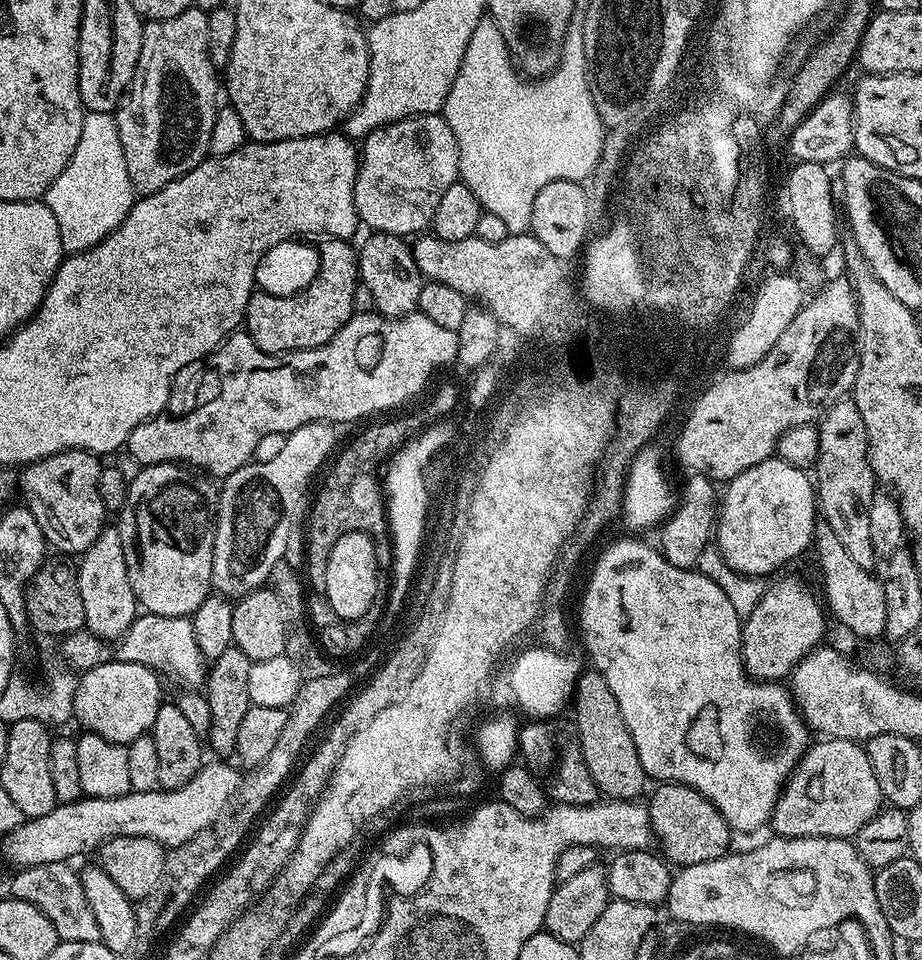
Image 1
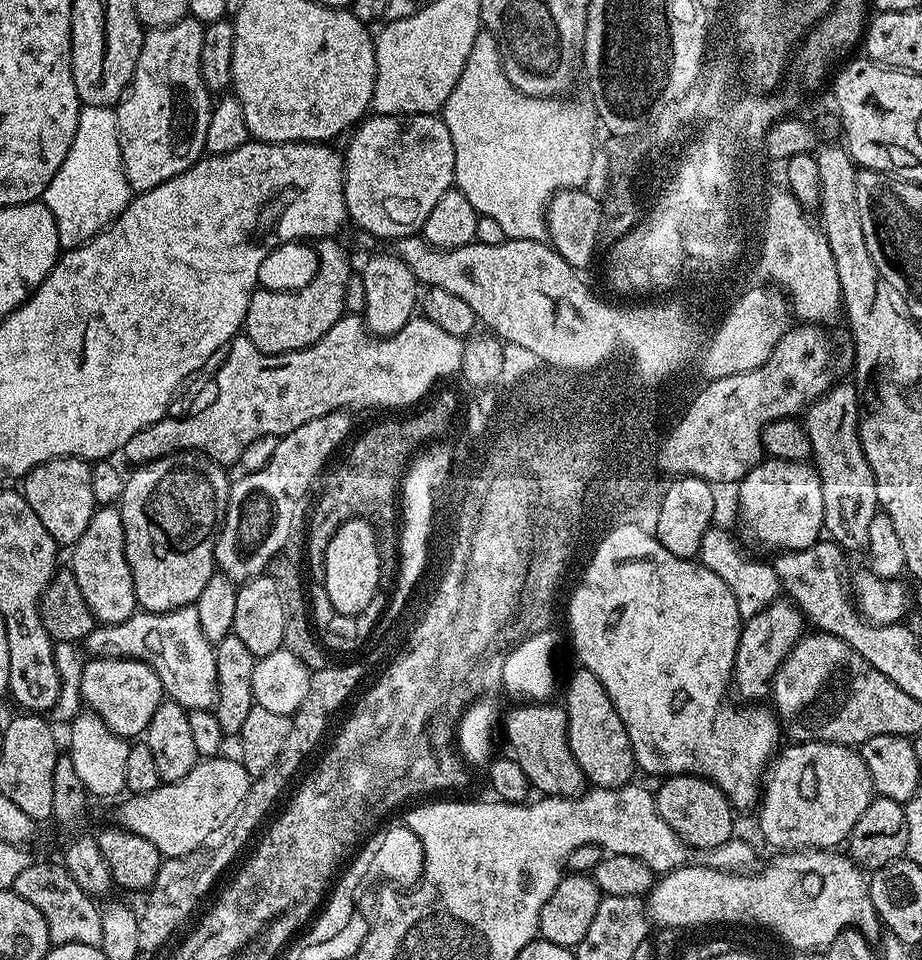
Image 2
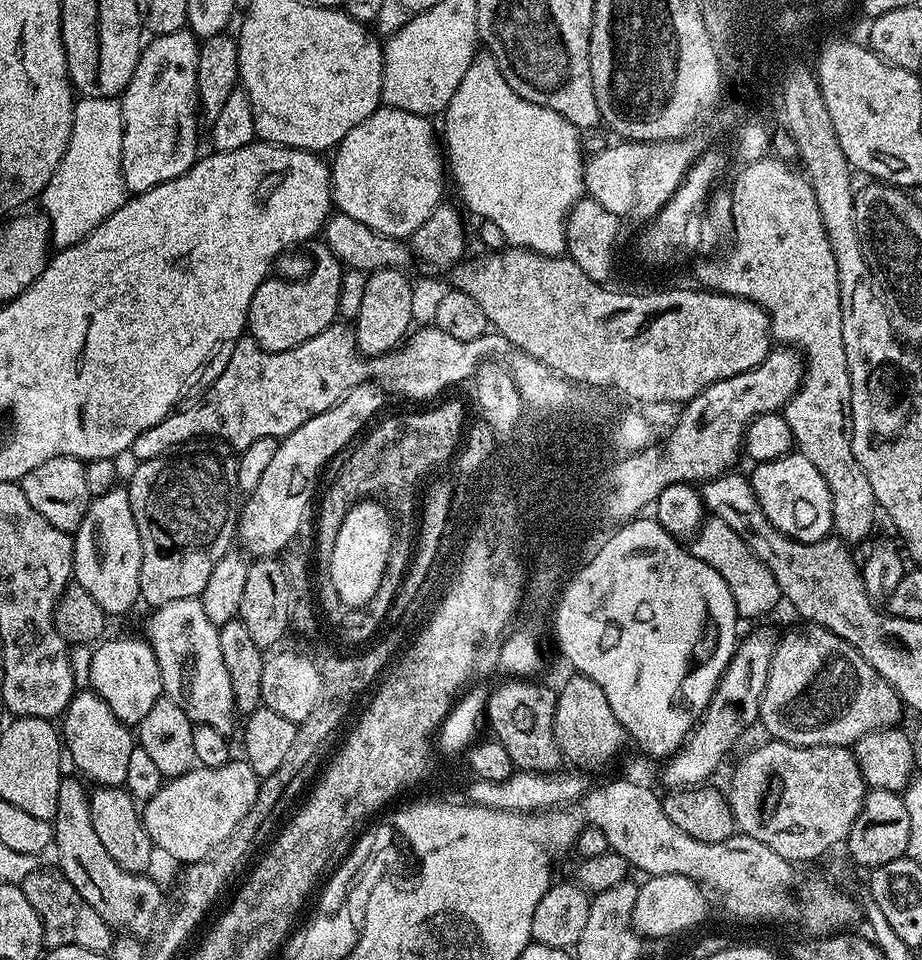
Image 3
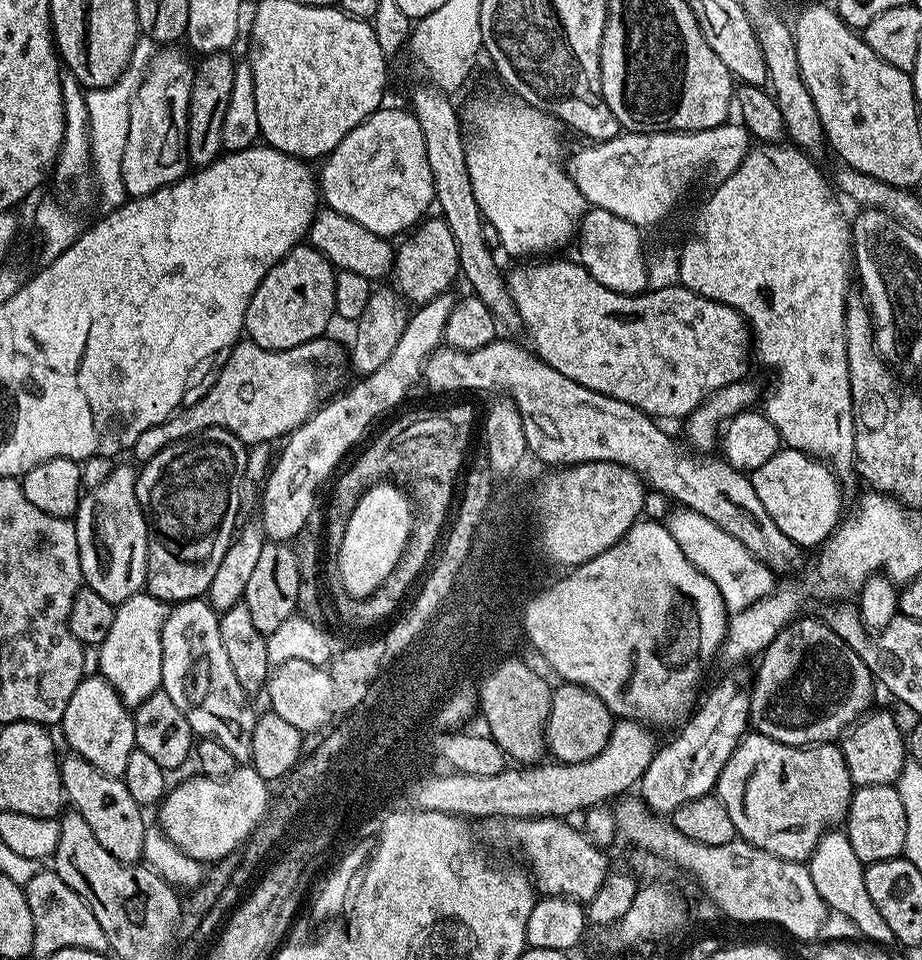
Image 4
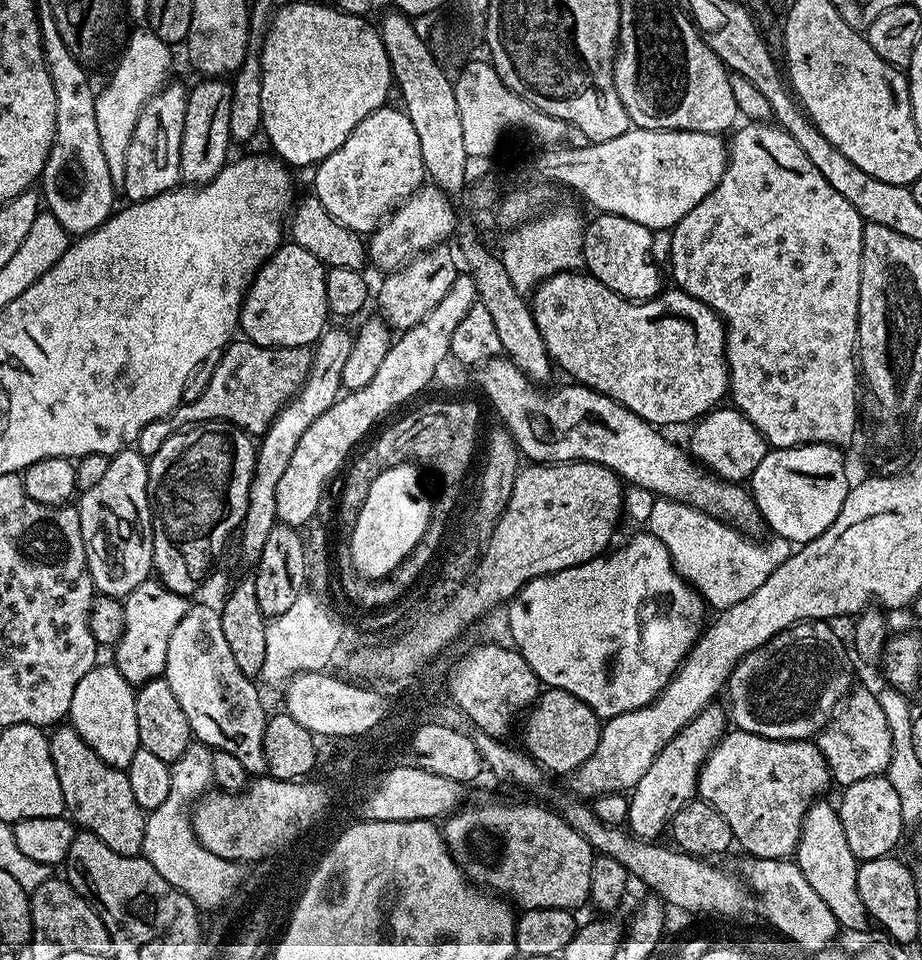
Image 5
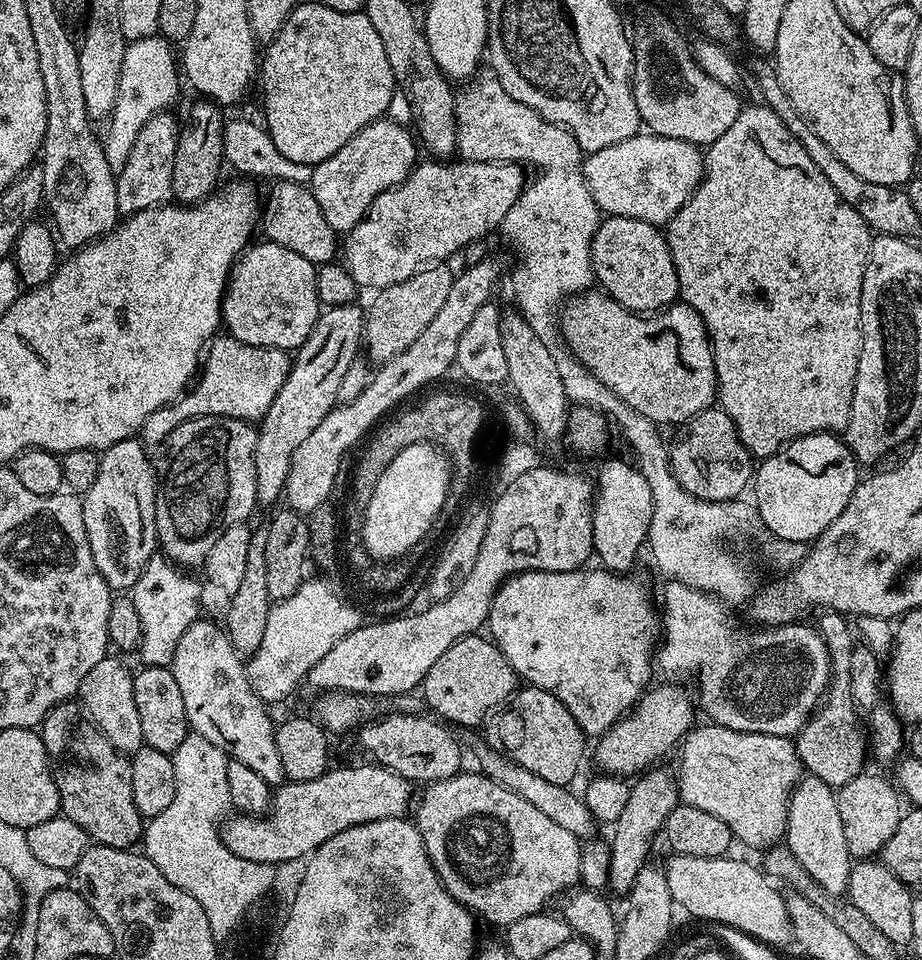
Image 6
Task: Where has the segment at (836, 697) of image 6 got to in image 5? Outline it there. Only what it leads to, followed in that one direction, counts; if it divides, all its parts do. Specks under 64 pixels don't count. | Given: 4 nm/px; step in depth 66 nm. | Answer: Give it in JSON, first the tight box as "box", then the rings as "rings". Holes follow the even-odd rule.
{"box":[814,691,892,786],"rings":[[[853,691],[847,697],[843,707],[833,715],[814,740],[816,747],[824,756],[824,761],[828,764],[828,773],[837,785],[840,783],[840,786],[862,782],[862,778],[883,776],[890,766],[892,753],[890,726],[886,726],[886,717],[877,697],[859,691]]]}

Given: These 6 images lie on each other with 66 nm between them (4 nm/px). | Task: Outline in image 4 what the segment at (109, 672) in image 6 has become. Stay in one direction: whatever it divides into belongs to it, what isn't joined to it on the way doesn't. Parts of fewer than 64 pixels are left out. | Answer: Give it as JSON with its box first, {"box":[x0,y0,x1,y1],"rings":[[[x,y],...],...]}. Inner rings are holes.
{"box":[59,676,136,777],"rings":[[[103,676],[84,677],[70,702],[66,702],[66,714],[60,719],[59,727],[64,728],[64,740],[75,755],[86,758],[90,766],[98,766],[102,774],[123,777],[126,761],[136,748],[134,716]]]}

